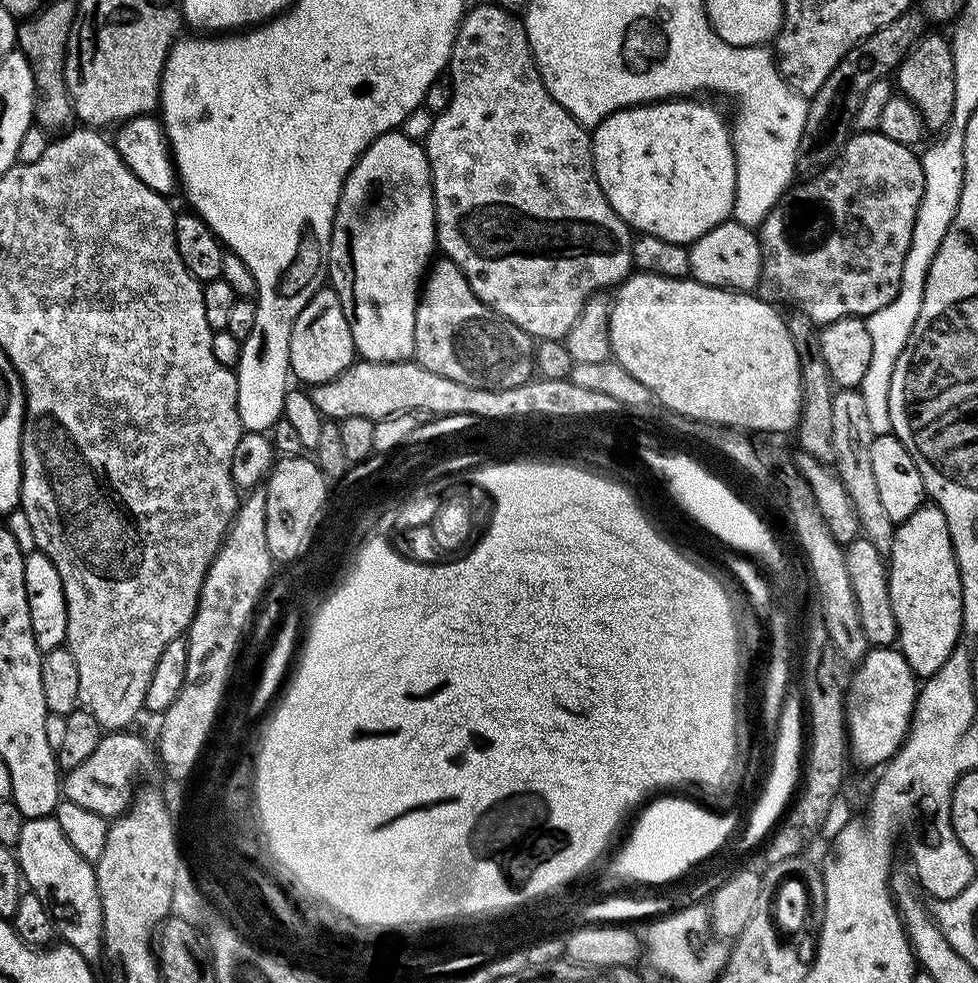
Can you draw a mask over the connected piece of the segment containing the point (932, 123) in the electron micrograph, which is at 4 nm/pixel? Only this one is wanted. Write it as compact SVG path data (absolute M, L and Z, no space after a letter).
M925 35L905 55L894 72L894 84L904 97L919 110L925 129L944 130L953 123L954 110L954 58L952 46L940 36Z

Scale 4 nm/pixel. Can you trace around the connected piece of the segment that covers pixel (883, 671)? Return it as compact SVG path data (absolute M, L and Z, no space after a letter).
M869 647L860 661L852 681L846 684L844 714L848 726L848 746L851 759L864 766L881 767L904 745L912 711L918 695L918 677L910 670L910 662L899 647Z

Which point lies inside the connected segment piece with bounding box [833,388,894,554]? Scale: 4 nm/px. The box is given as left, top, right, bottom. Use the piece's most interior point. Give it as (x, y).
(852, 439)

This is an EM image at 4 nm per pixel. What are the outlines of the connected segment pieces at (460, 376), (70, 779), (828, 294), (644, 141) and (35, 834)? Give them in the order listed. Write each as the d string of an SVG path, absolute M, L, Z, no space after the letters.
M447 258L437 259L422 281L414 322L414 360L426 370L442 374L442 378L450 378L454 382L462 382L462 386L482 390L510 390L533 379L536 372L533 337L483 304L474 290L470 290L470 282L466 282L460 267Z
M112 730L98 742L94 754L81 762L79 766L67 769L62 776L63 799L83 806L85 810L94 810L109 818L121 816L132 806L137 791L136 779L154 764L154 748L132 730Z
M856 132L849 135L844 147L831 163L825 165L823 171L815 175L809 175L799 182L793 183L788 191L780 197L779 202L766 214L766 218L758 226L760 249L764 259L762 273L762 288L772 292L771 299L785 300L793 304L795 311L812 320L816 326L823 326L830 322L838 322L838 318L847 316L862 316L867 318L874 314L874 310L882 310L882 306L890 306L900 289L902 282L902 266L906 266L906 254L910 250L910 242L914 234L914 222L920 209L920 203L924 197L924 165L919 155L915 156L913 149L906 144L894 142L894 138L886 138L881 132Z
M677 98L662 100L654 104L637 104L635 108L619 108L614 114L607 116L601 124L596 125L591 133L592 164L596 168L596 180L605 198L629 229L637 233L654 234L666 242L691 245L702 234L714 230L714 226L724 223L732 215L732 207L736 201L736 155L732 149L732 134L726 123L726 116L719 112L712 104L703 104L700 98Z
M55 815L25 820L14 855L27 891L42 898L42 906L46 906L52 921L56 923L59 939L78 950L78 954L82 954L82 958L90 962L101 959L104 931L102 898L98 894L96 869L93 864L86 862L86 858L82 858L82 854L78 854L78 850L74 850L74 846L70 846Z

